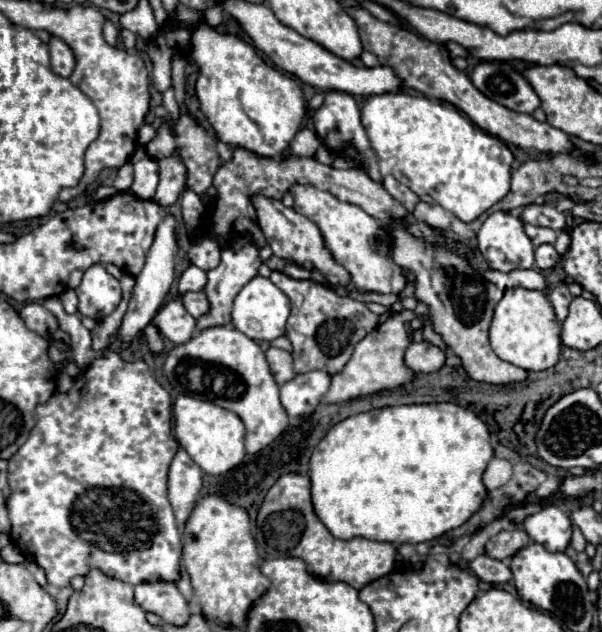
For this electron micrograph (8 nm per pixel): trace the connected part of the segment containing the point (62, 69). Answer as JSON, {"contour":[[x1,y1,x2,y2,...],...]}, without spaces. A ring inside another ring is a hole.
{"contour":[[50,36,50,42,48,42,48,50,50,50,50,66,52,70,58,74,58,76,64,76,68,78,74,70,74,54,72,50,68,48,68,44,64,44,60,38,56,36]]}

